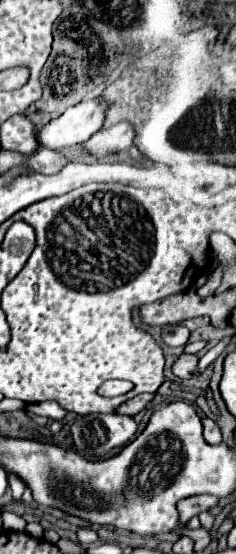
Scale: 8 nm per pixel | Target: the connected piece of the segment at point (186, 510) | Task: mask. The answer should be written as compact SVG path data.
M196 495L196 497L188 497L188 499L182 499L178 503L178 511L180 511L180 519L182 519L182 525L186 525L186 521L194 515L200 515L202 511L208 511L210 507L218 505L218 497L214 495Z

